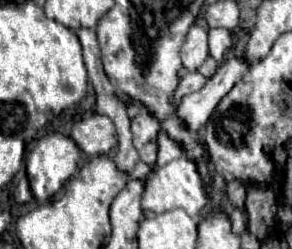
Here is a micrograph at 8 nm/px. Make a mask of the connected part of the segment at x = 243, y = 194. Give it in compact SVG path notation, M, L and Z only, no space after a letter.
M233 180L227 184L227 196L233 206L243 206L247 198L247 184L243 180Z

